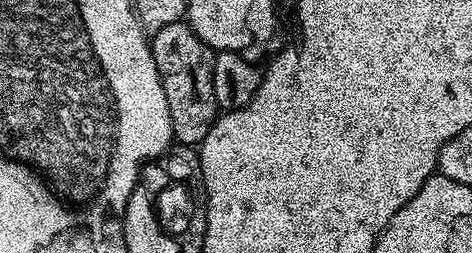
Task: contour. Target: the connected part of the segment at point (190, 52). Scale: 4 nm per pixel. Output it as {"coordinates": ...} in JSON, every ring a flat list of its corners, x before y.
{"coordinates":[[186,21,171,23,151,36,152,56,170,107,172,137,180,145,198,145,210,133,218,118,214,97,214,61,216,51,207,47]]}

